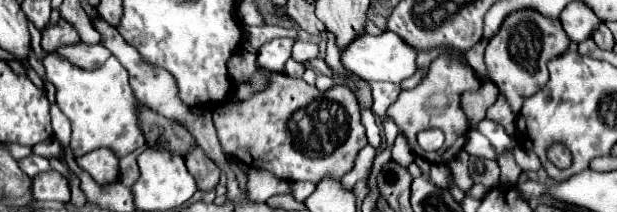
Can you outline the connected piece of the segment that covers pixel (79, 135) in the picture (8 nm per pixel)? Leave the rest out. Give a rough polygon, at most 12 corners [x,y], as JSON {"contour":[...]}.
{"contour":[[45,56],[73,154],[145,144],[127,72]]}

